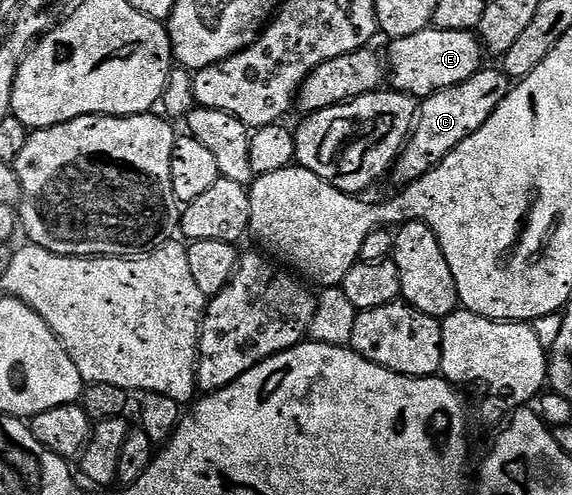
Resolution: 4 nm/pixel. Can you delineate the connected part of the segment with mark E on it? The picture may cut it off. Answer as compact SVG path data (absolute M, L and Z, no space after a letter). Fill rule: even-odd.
M429 26L409 37L393 39L386 51L386 72L391 87L408 96L425 98L435 92L456 87L485 67L486 49L475 31L442 30Z

